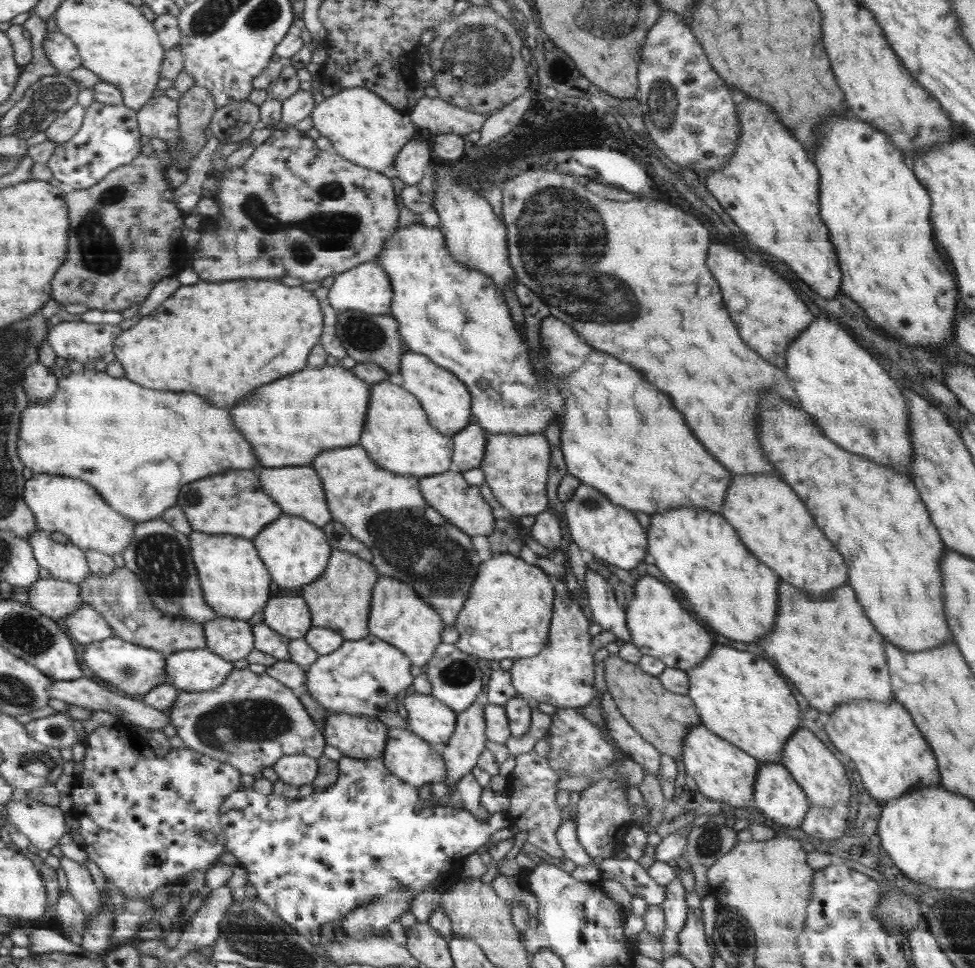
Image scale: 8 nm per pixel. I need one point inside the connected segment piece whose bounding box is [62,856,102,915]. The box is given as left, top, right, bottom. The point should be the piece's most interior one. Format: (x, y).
(82, 885)

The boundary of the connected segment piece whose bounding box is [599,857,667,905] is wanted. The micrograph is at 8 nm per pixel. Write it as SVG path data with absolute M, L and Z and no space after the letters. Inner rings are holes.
M633 858L603 859L599 865L601 882L615 880L628 890L632 897L642 896L648 905L661 905L666 898L666 888L657 884L649 875L646 868L643 868Z

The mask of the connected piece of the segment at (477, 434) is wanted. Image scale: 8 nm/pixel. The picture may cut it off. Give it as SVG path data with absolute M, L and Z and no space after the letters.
M472 418L472 422L467 426L466 429L460 430L451 438L454 440L454 460L450 470L452 472L462 473L466 470L472 470L479 468L482 464L482 454L484 454L484 432L478 422Z

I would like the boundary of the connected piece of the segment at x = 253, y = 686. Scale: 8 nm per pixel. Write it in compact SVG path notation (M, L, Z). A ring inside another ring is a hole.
M248 668L234 669L228 681L218 688L182 690L169 713L187 747L228 762L244 775L262 772L289 755L320 759L327 744L326 736L318 731L291 687L265 672L258 676Z

